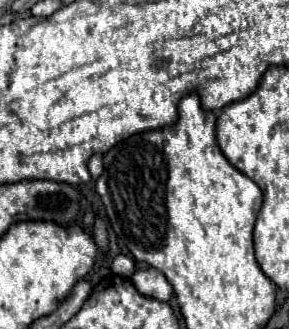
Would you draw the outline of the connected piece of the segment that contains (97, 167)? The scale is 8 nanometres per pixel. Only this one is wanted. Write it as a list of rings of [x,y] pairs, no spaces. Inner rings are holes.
[[[93,155],[88,162],[88,169],[92,180],[96,181],[101,173],[103,173],[103,162],[102,162],[102,155]]]

